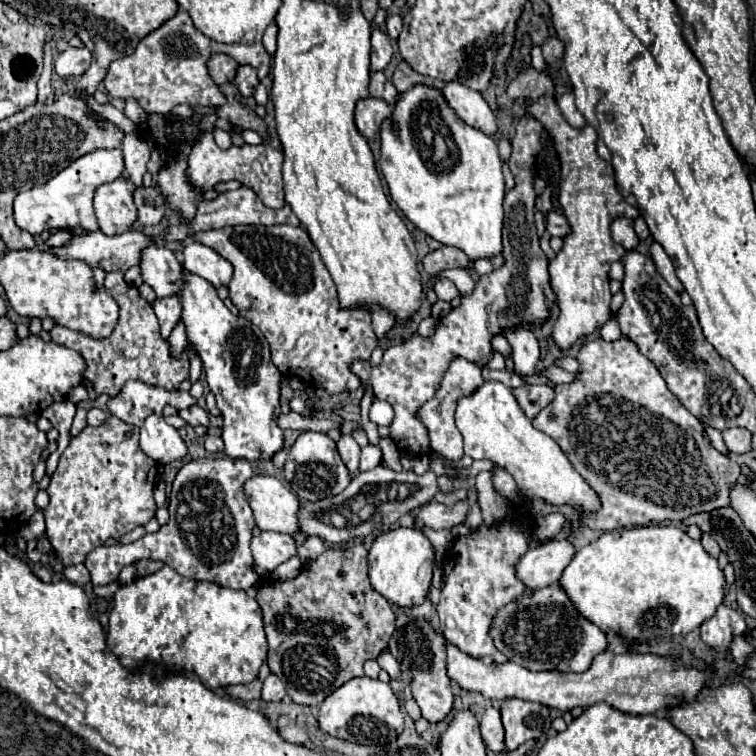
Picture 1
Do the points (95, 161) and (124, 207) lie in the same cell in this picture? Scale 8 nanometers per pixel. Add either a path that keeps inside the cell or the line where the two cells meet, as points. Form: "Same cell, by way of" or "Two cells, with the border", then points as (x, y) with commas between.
Two cells, with the border (99, 229), (93, 207), (94, 192), (98, 186), (106, 184), (106, 182), (113, 182), (125, 173)

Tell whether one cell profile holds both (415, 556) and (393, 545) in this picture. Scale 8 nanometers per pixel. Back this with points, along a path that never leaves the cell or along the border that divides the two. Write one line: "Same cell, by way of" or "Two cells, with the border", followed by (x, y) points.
Same cell, by way of (402, 554)

